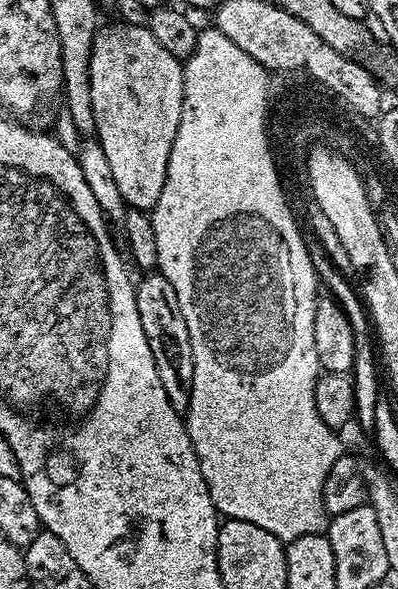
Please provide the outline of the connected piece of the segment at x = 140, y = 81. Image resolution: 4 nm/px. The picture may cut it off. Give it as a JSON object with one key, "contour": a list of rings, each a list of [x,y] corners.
{"contour":[[[119,20],[113,22],[113,26],[104,24],[97,29],[94,48],[90,52],[90,100],[94,103],[96,125],[94,138],[106,154],[114,181],[127,205],[133,210],[148,212],[155,206],[158,196],[162,196],[162,184],[166,184],[170,152],[182,120],[184,68],[181,59],[170,56],[170,52],[154,40],[147,26],[131,26],[129,22]]]}

